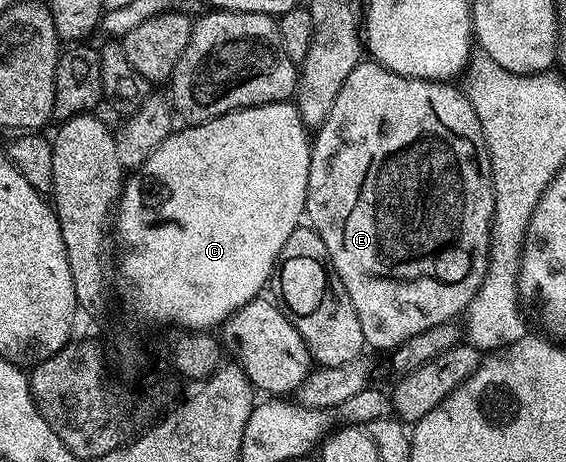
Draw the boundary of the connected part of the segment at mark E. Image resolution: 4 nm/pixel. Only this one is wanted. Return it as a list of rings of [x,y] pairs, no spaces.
[[[360,61],[353,73],[345,77],[345,85],[341,85],[341,93],[337,93],[333,109],[329,109],[329,117],[313,135],[305,219],[319,234],[321,241],[325,241],[325,249],[329,249],[333,269],[345,285],[345,293],[349,293],[353,309],[357,309],[357,321],[361,321],[363,341],[368,348],[394,349],[433,325],[452,322],[456,318],[454,315],[460,316],[471,303],[487,272],[491,250],[491,218],[495,208],[491,158],[485,145],[481,121],[477,121],[477,113],[473,113],[473,105],[460,88],[458,91],[451,85],[438,79],[414,79],[395,73],[380,63]]]

